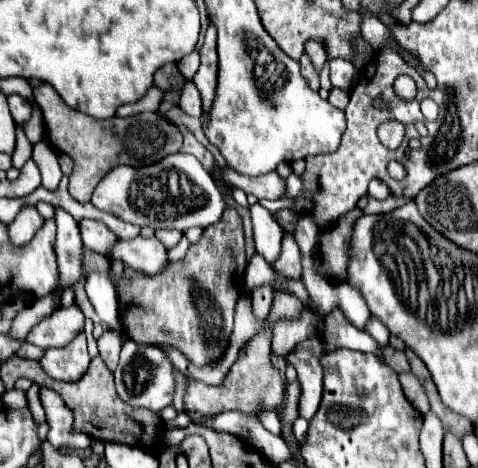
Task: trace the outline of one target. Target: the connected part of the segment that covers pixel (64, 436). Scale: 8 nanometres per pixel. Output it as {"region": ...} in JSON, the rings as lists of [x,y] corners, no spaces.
{"region":[[[40,388],[40,401],[45,410],[46,420],[50,424],[48,440],[56,448],[88,448],[90,446],[90,436],[74,436],[72,434],[72,412],[64,404],[61,396],[49,388]]]}

